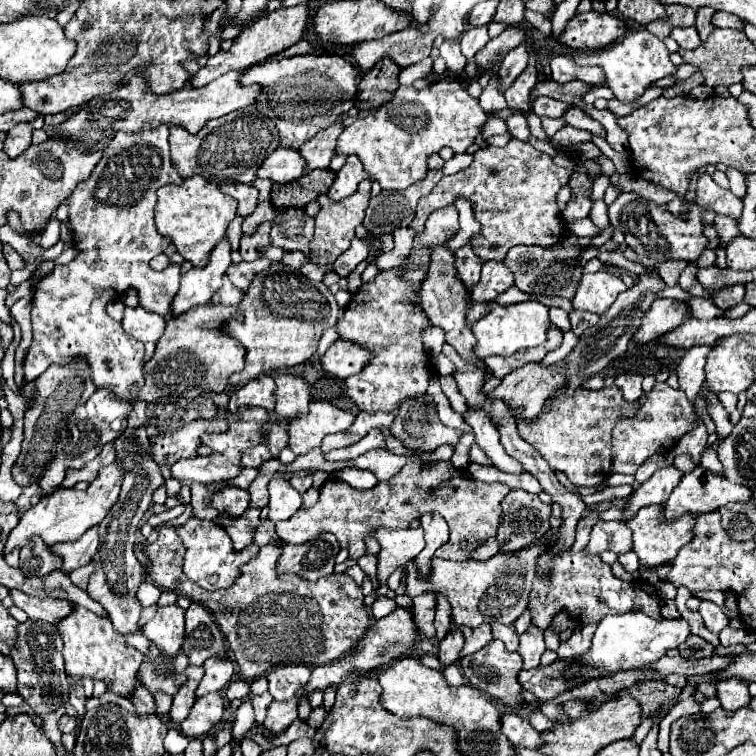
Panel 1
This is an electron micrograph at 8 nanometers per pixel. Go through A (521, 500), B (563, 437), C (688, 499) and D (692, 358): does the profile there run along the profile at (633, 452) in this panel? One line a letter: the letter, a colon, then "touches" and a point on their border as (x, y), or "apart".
A: apart
B: touches (611, 435)
C: apart
D: touches (685, 396)

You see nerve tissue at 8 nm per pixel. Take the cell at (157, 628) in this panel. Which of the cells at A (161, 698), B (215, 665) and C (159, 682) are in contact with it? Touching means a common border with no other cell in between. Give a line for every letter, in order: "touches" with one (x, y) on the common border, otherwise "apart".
A: apart
B: apart
C: touches (164, 652)

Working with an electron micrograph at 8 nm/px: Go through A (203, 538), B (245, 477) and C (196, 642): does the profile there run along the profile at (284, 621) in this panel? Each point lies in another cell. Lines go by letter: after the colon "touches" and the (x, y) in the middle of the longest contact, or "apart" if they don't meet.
A: touches (198, 584)
B: apart
C: touches (215, 621)

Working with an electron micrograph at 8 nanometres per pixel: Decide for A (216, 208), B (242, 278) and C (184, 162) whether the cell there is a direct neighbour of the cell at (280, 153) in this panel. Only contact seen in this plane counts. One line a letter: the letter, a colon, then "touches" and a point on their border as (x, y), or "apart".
A: apart
B: apart
C: touches (264, 160)

